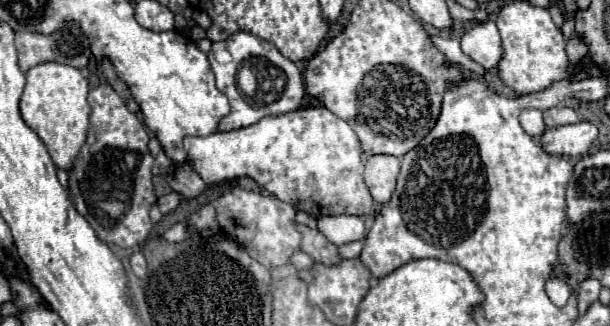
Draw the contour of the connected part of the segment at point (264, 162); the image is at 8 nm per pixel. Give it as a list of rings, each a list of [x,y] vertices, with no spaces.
[[[326,107],[296,109],[280,117],[264,117],[262,121],[228,131],[212,133],[208,137],[184,137],[184,149],[188,155],[188,165],[204,179],[206,185],[228,181],[234,177],[252,177],[260,187],[268,189],[278,199],[290,203],[294,209],[308,211],[314,217],[320,215],[366,215],[372,211],[372,195],[364,185],[362,173],[362,149],[354,129]]]

